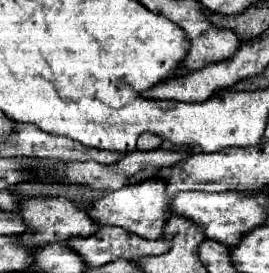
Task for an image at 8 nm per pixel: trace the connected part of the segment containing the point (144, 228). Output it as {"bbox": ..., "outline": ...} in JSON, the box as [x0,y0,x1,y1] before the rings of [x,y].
{"bbox":[86,179,168,239],"outline":[[[148,179],[140,183],[130,183],[118,191],[106,193],[98,203],[88,207],[86,213],[100,225],[118,225],[144,239],[160,239],[160,233],[164,231],[164,221],[168,217],[168,197],[160,181]]]}

